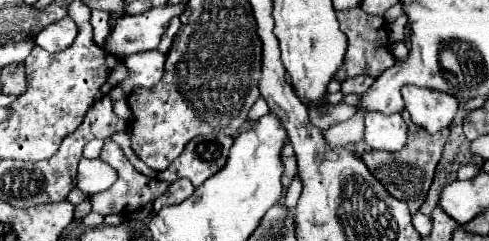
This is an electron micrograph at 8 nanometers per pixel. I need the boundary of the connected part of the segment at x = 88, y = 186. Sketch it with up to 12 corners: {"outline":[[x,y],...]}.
{"outline":[[101,159],[79,163],[77,187],[89,197],[109,189],[117,179]]}

